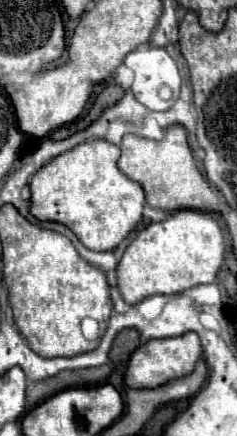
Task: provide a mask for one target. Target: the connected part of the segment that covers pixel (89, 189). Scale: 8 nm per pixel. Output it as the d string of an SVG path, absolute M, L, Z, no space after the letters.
M106 139L86 141L40 167L30 181L30 213L38 221L66 225L84 247L112 251L142 219L144 191L116 165L120 147Z

